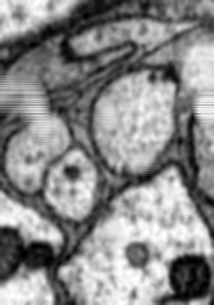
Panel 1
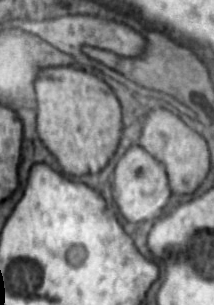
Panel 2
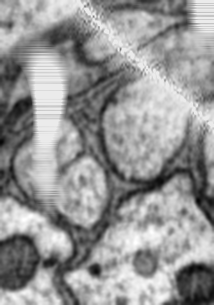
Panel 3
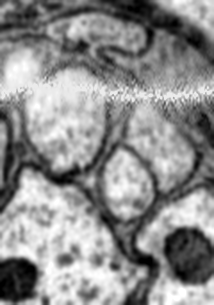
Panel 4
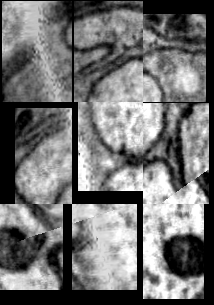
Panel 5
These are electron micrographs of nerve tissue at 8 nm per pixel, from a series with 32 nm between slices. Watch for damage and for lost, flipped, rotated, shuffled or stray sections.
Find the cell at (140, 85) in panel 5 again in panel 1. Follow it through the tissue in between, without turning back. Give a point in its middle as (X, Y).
(134, 120)

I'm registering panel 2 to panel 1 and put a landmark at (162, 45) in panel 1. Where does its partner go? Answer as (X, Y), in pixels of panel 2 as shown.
(51, 45)

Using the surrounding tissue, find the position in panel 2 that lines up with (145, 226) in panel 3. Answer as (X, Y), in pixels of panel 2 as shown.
(76, 218)

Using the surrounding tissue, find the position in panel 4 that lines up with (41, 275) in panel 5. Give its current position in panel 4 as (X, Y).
(164, 287)

